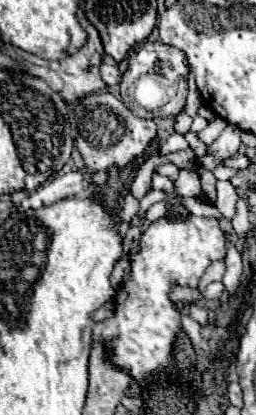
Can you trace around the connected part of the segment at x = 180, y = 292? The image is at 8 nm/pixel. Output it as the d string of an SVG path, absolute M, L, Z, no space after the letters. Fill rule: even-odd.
M175 285L175 287L171 289L171 299L173 299L173 301L181 301L181 303L185 303L185 305L191 305L191 303L203 299L203 293L201 293L199 289L187 289L187 287Z

